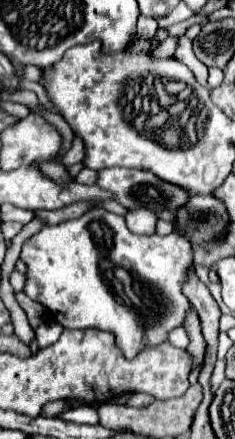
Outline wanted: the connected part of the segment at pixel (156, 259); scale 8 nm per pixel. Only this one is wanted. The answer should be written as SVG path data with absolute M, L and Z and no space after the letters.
M101 208L87 210L77 220L41 228L23 244L21 260L29 268L23 290L29 298L43 304L49 312L61 314L63 320L57 322L67 330L97 328L111 332L125 358L135 358L141 350L167 342L169 332L183 326L185 314L191 308L189 298L181 290L193 270L193 248L189 240L175 232L169 236L135 236L127 230L123 216Z

